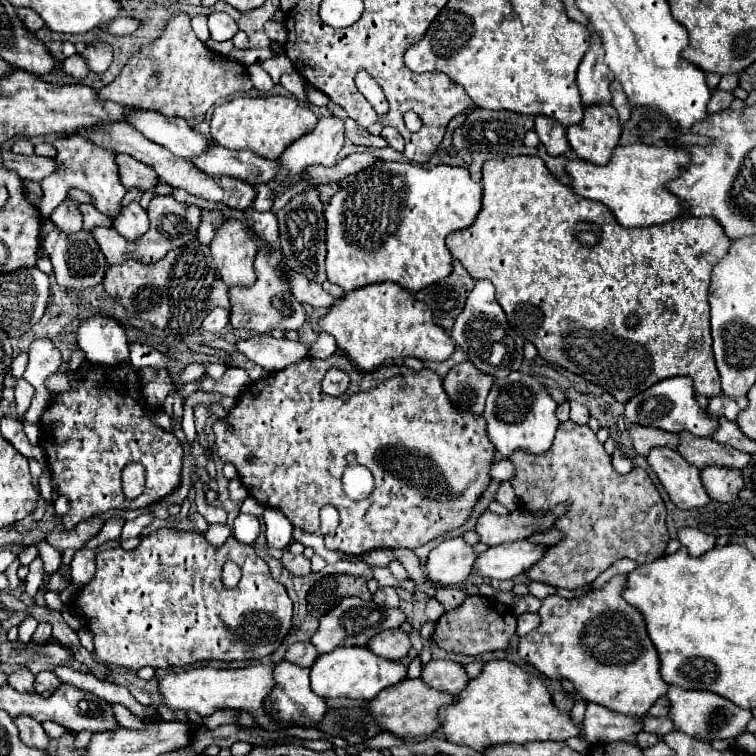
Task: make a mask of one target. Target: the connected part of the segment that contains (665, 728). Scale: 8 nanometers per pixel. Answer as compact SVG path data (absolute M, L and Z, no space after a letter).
M644 716L644 732L652 732L656 736L664 736L674 730L674 724L670 718L654 718L654 716Z

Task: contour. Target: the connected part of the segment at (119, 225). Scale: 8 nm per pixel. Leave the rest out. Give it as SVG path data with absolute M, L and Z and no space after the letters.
M132 202L126 208L122 208L120 216L114 220L112 228L126 240L138 240L142 238L142 234L148 230L148 216L146 210L138 204Z

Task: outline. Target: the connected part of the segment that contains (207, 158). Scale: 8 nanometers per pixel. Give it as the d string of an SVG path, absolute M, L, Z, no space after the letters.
M218 144L210 146L206 152L190 160L194 162L194 166L204 170L212 178L232 176L232 178L244 178L250 184L270 182L280 166L278 160L266 160L248 150L238 150L238 152L228 150Z

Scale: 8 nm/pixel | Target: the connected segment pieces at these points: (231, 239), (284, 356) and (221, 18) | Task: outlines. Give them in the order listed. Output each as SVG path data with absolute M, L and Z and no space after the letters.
M238 220L222 224L222 228L216 232L216 238L210 244L210 252L220 272L220 278L228 288L254 286L254 258L258 248Z
M272 336L236 340L234 346L248 360L256 362L258 366L262 366L268 372L282 370L308 356L308 348L304 344L300 344L298 340L284 340L284 338L276 340Z
M212 12L208 16L208 28L210 28L212 40L216 42L230 40L238 32L238 24L226 12Z

